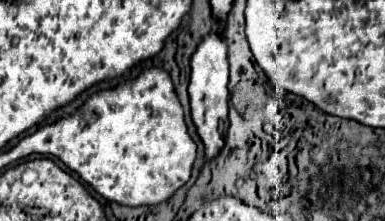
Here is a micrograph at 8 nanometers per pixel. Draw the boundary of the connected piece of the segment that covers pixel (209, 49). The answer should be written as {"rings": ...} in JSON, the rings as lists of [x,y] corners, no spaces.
{"rings":[[[216,32],[202,38],[190,60],[192,74],[188,84],[192,120],[198,128],[202,142],[206,144],[206,158],[214,158],[222,146],[228,130],[228,44]]]}

